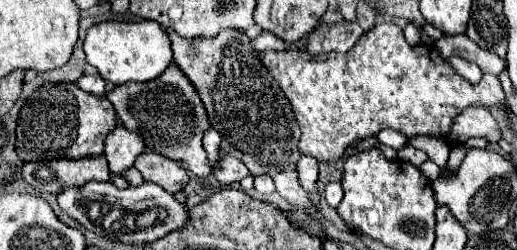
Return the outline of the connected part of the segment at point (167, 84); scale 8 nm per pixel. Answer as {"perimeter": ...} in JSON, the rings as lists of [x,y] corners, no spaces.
{"perimeter":[[[171,63],[153,81],[117,85],[107,99],[115,105],[119,121],[129,131],[139,131],[143,135],[147,151],[155,151],[173,161],[185,163],[187,169],[197,177],[207,177],[211,173],[207,153],[201,145],[201,137],[209,129],[209,119],[195,87],[175,63]]]}

